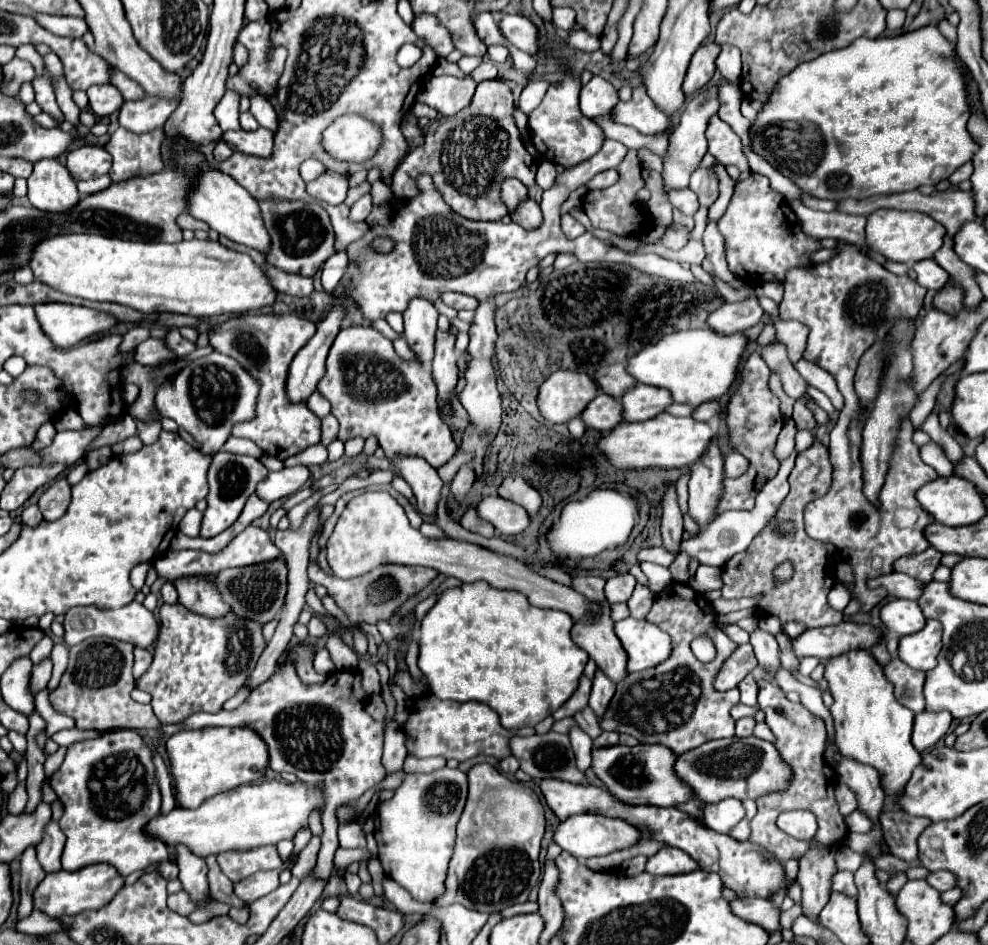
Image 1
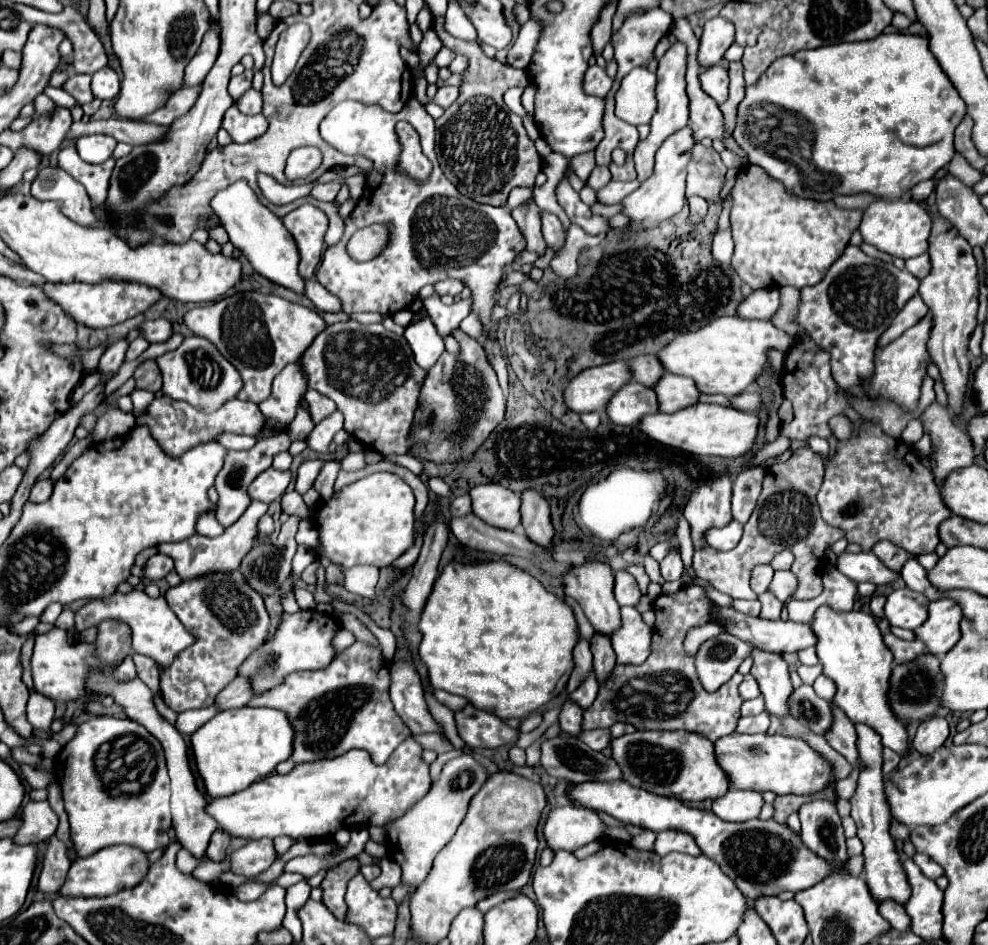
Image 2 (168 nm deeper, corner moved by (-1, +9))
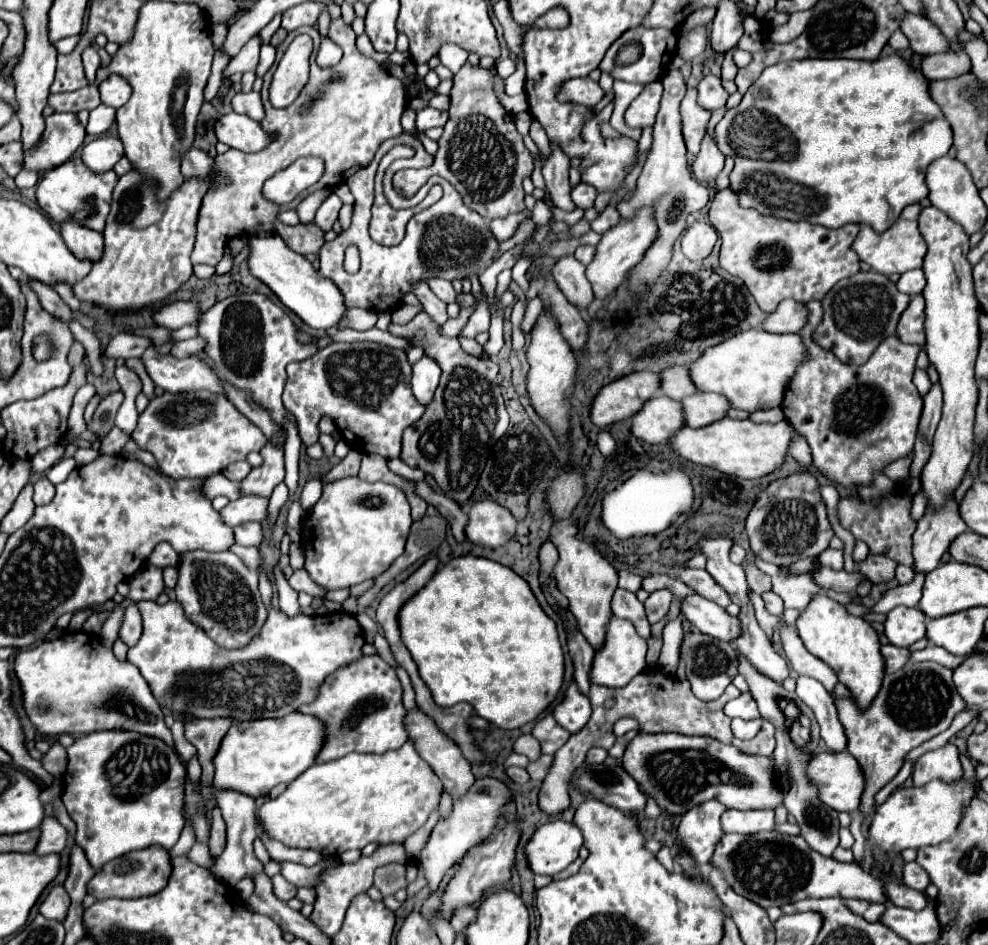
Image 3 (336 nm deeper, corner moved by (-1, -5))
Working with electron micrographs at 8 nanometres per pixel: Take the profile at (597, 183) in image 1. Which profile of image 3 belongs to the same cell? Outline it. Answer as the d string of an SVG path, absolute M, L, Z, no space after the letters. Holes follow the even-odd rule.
M581 182L581 184L573 186L571 198L573 198L573 202L575 202L579 208L587 210L587 208L593 206L593 202L595 202L595 198L597 198L597 190L595 190L595 186Z

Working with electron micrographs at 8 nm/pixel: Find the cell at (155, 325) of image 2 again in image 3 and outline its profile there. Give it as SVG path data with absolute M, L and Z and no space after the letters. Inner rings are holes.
M117 334L105 348L105 354L109 358L141 358L143 352L151 346L153 346L153 342L147 336Z

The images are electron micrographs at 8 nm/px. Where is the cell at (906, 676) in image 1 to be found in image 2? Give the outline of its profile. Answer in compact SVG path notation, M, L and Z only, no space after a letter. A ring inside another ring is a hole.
M885 634L883 638L885 638L885 644L889 646L889 650L893 652L893 662L895 664L911 662L913 658L917 658L919 654L923 654L923 642L919 642L919 640L907 642L907 640L897 638L895 634Z

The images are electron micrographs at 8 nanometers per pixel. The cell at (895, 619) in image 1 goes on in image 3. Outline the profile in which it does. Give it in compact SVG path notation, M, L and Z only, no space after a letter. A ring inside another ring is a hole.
M897 606L887 614L885 636L895 646L911 646L925 636L925 614L919 608Z

